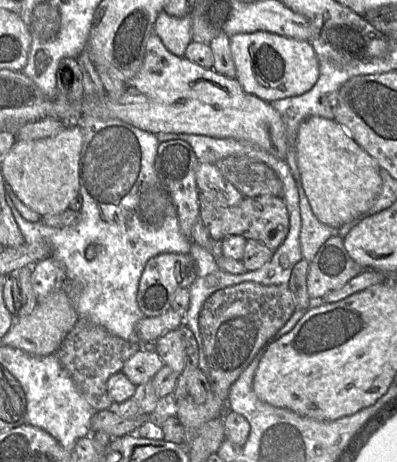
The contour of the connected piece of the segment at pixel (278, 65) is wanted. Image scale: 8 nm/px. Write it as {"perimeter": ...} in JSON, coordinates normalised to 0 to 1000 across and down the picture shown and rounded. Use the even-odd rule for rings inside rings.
{"perimeter":[[[670,67],[599,71],[579,78],[579,108],[610,190],[670,221],[758,206],[804,169],[804,130],[778,89]]]}

